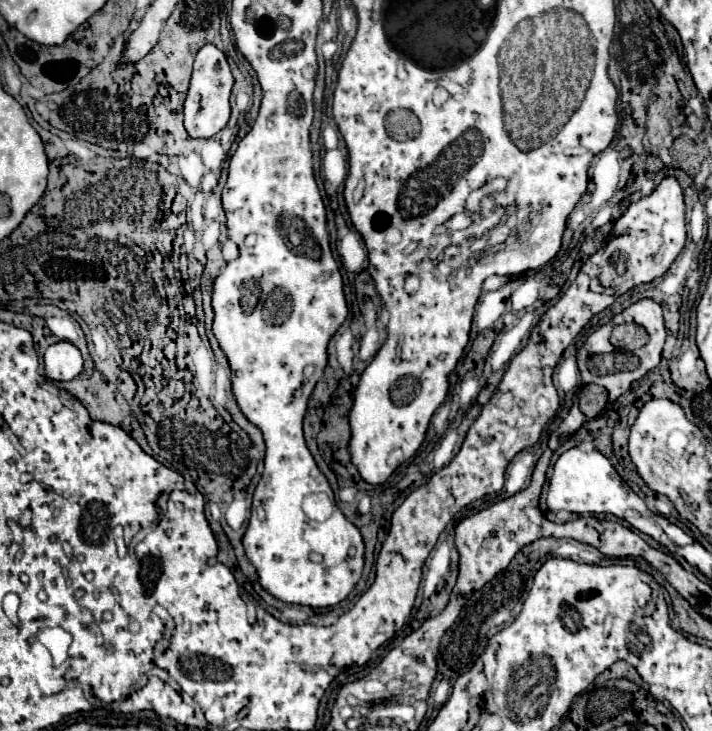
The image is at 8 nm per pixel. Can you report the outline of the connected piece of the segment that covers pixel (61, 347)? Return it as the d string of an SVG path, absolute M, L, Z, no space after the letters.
M59 341L45 351L45 375L51 381L71 381L83 371L81 351L71 341Z

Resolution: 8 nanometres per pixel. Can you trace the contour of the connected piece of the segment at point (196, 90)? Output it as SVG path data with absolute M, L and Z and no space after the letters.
M203 45L193 63L193 77L189 83L187 99L183 105L185 129L191 137L213 137L217 135L229 121L229 95L233 87L233 75L227 65L225 53L219 51L215 45Z

